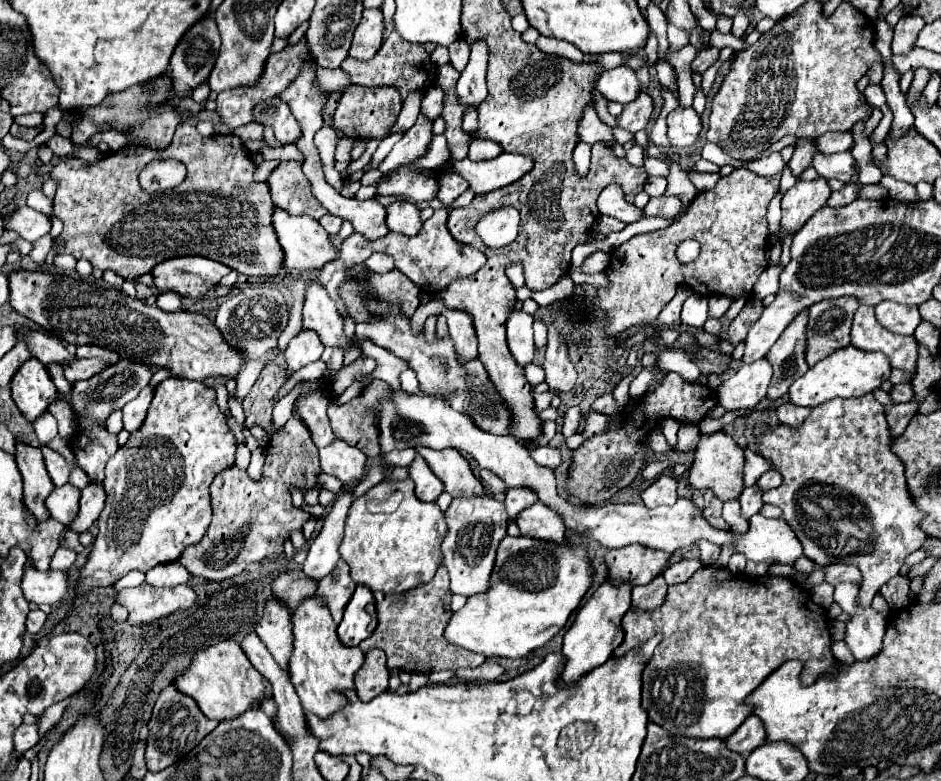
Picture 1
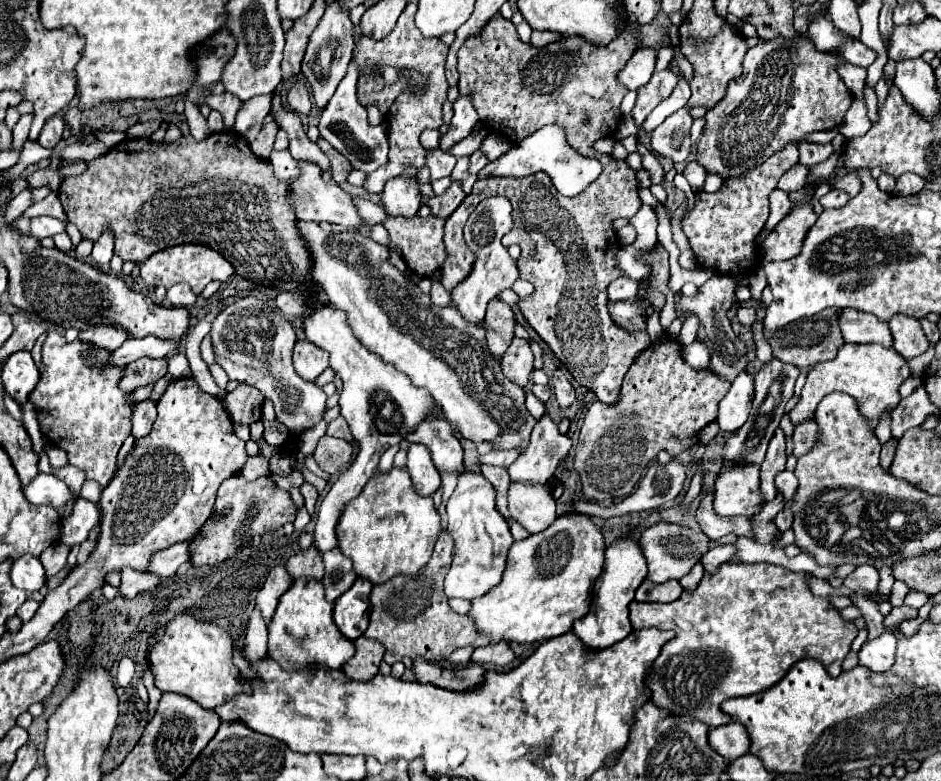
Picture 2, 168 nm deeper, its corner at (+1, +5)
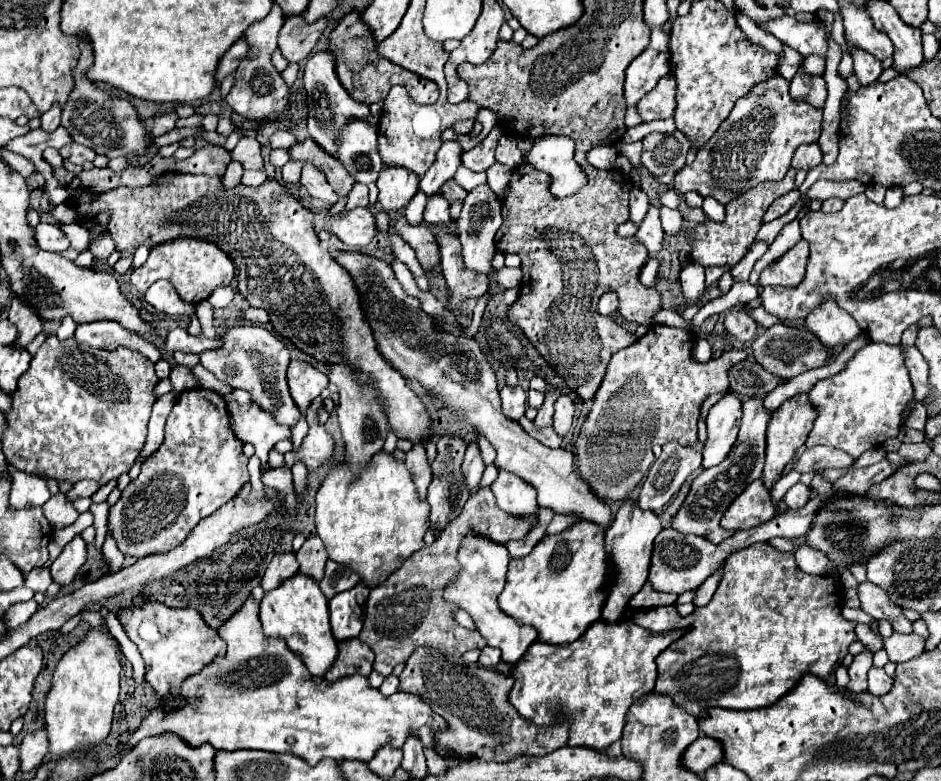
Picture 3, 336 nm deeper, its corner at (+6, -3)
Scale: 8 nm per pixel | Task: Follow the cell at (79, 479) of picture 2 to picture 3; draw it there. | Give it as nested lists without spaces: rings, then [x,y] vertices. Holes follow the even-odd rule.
[[[81,480],[73,486],[73,490],[67,492],[67,500],[73,502],[73,500],[79,500],[79,498],[91,498],[97,490],[101,488],[99,482],[93,482],[93,480]]]

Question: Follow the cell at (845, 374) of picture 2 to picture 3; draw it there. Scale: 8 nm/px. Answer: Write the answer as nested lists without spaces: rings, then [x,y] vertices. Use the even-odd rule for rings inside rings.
[[[869,342],[861,348],[847,368],[833,378],[819,380],[809,392],[817,410],[817,420],[805,446],[833,446],[859,458],[865,450],[883,446],[887,438],[895,438],[901,430],[901,414],[913,400],[913,386],[905,366],[903,346]]]

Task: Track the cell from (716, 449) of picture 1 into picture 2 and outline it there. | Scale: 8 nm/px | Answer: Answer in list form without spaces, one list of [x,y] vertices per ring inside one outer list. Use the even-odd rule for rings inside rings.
[[[720,462],[722,470],[714,486],[714,510],[720,516],[748,516],[760,512],[760,480],[758,464]]]

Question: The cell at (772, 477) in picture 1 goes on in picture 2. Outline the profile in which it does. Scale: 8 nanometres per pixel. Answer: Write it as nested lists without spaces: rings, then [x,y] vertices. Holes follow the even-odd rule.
[[[782,470],[782,472],[776,476],[776,488],[778,488],[778,492],[784,494],[786,500],[792,496],[792,492],[796,490],[796,486],[798,486],[798,480],[796,480],[794,472]]]

